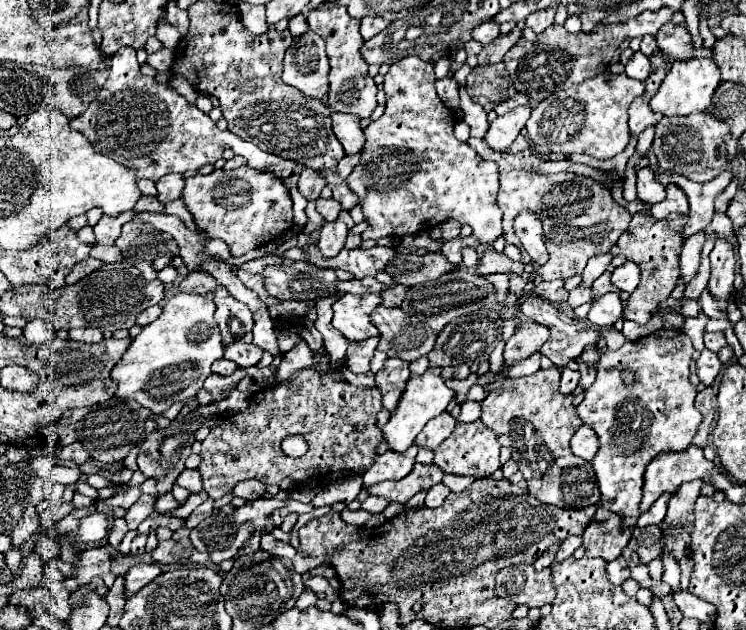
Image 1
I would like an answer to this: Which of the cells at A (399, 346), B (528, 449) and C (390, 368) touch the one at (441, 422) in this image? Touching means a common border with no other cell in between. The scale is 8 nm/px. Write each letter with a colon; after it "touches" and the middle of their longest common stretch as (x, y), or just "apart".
A: apart
B: apart
C: apart

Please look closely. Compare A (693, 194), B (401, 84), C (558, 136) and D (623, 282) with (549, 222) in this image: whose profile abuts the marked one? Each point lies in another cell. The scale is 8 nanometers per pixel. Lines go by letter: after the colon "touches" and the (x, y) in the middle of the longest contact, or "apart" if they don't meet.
A: apart
B: touches (497, 204)
C: apart
D: apart

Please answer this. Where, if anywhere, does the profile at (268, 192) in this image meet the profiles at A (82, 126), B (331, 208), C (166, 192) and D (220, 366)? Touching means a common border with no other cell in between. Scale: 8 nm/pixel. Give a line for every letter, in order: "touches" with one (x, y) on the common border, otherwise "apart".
A: touches (284, 185)
B: apart
C: touches (182, 188)
D: apart

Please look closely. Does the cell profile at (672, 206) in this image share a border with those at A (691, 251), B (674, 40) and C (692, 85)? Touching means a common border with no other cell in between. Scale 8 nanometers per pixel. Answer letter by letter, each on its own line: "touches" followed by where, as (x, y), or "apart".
A: apart
B: apart
C: apart

